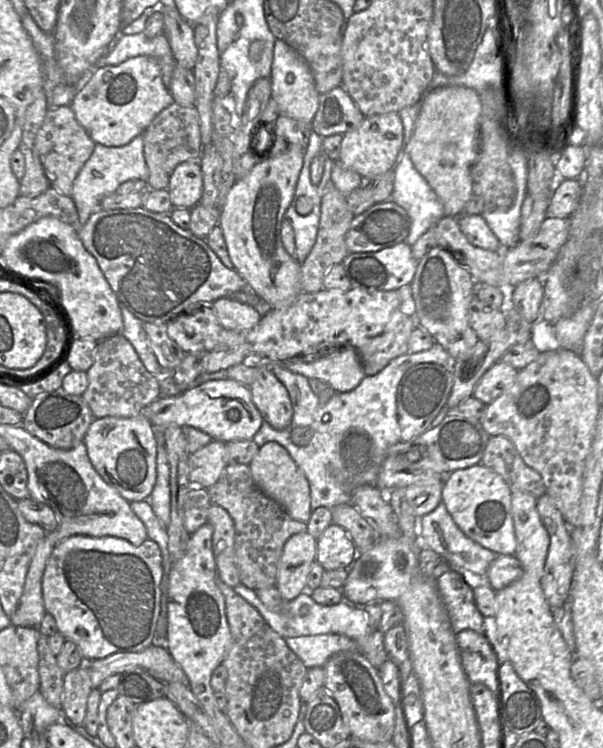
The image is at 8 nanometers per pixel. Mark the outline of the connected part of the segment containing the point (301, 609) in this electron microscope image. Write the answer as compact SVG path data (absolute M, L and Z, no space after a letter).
M242 583L236 586L234 590L255 607L269 626L284 639L319 634L342 634L353 639L358 644L359 651L375 668L378 668L388 659L383 643L384 637L381 632L378 629L374 630L369 625L365 610L349 606L344 598L338 604L331 606L318 604L311 597L314 589L306 585L299 596L289 602L285 602L280 612L275 613L270 611L260 601L255 590L246 587Z

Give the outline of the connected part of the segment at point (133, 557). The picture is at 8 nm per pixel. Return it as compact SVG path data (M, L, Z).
M73 535L60 541L51 552L42 577L42 597L45 610L51 614L56 622L57 631L65 639L73 641L80 651L84 661L103 659L114 653L140 652L154 645L154 636L158 617L161 611L161 580L163 576L162 555L158 544L146 539L140 546L134 546L125 539L103 536L90 537L86 535Z

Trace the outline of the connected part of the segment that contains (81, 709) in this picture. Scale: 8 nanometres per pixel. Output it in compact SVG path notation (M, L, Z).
M82 665L63 676L61 710L63 716L77 726L83 725L87 699L92 689L88 675Z

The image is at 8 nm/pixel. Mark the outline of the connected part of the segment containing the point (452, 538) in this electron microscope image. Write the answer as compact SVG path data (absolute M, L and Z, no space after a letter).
M440 502L433 511L422 516L422 533L420 535L420 541L426 548L430 548L444 557L449 562L450 567L461 567L480 576L486 576L491 563L498 557L498 555L502 555L482 547L480 544L467 537L455 524L451 515L447 511L445 504L442 502Z

